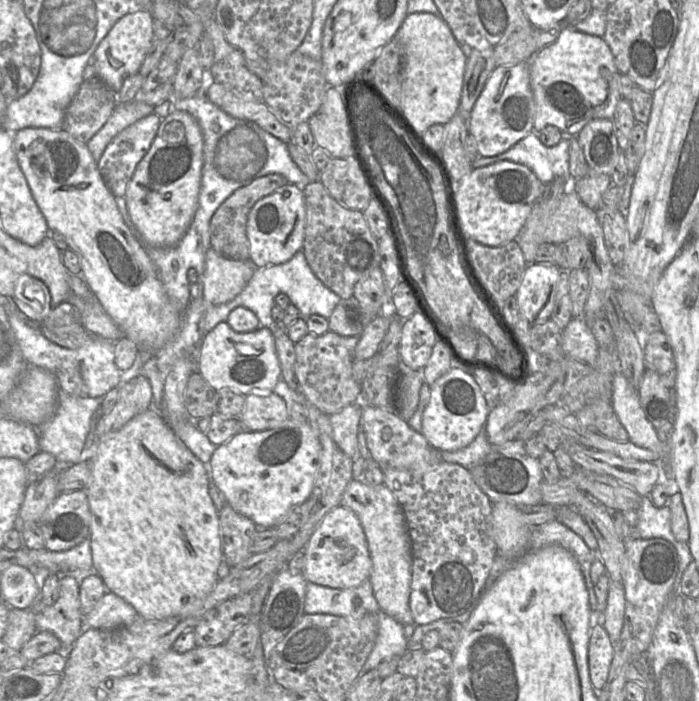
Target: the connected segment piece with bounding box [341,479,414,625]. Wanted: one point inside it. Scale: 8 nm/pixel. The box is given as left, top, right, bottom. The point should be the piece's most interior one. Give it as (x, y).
(381, 516)

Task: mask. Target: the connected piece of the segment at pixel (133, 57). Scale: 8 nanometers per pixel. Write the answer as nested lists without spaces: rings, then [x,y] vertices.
[[[137,8],[120,18],[97,46],[92,64],[98,76],[113,92],[118,92],[126,78],[136,74],[154,39],[154,18],[148,9]]]

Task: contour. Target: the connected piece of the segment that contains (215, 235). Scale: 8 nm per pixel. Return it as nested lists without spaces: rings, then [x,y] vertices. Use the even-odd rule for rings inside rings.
[[[268,174],[255,179],[247,186],[235,190],[216,210],[210,222],[211,248],[219,255],[239,261],[250,259],[249,241],[246,233],[248,214],[261,198],[286,185],[288,181],[280,174]]]

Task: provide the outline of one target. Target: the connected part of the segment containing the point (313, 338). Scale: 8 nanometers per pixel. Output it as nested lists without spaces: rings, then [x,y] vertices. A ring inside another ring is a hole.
[[[329,330],[322,335],[308,333],[295,344],[295,375],[299,389],[311,404],[326,415],[336,414],[361,398],[361,384],[356,382],[352,376],[353,359],[345,346],[345,338],[347,337]]]

